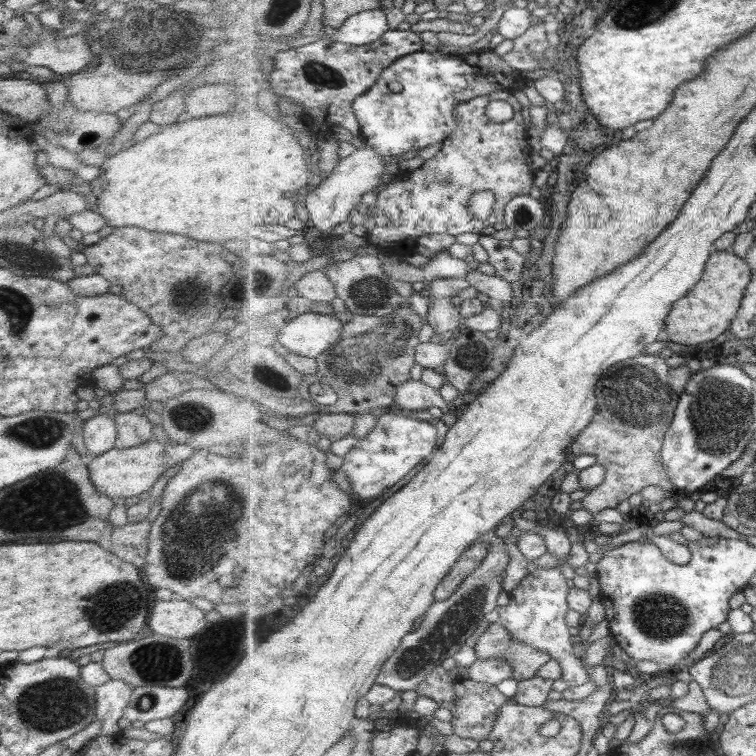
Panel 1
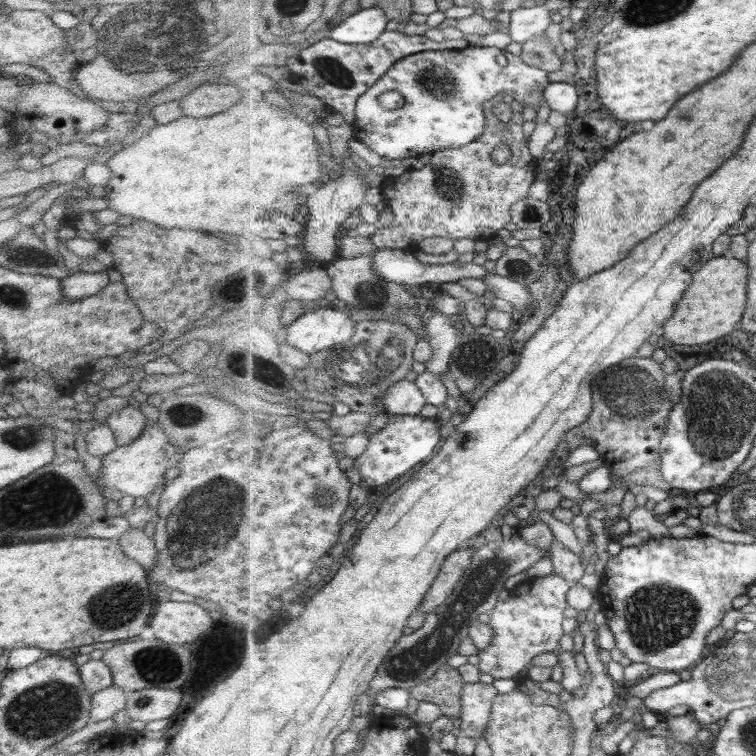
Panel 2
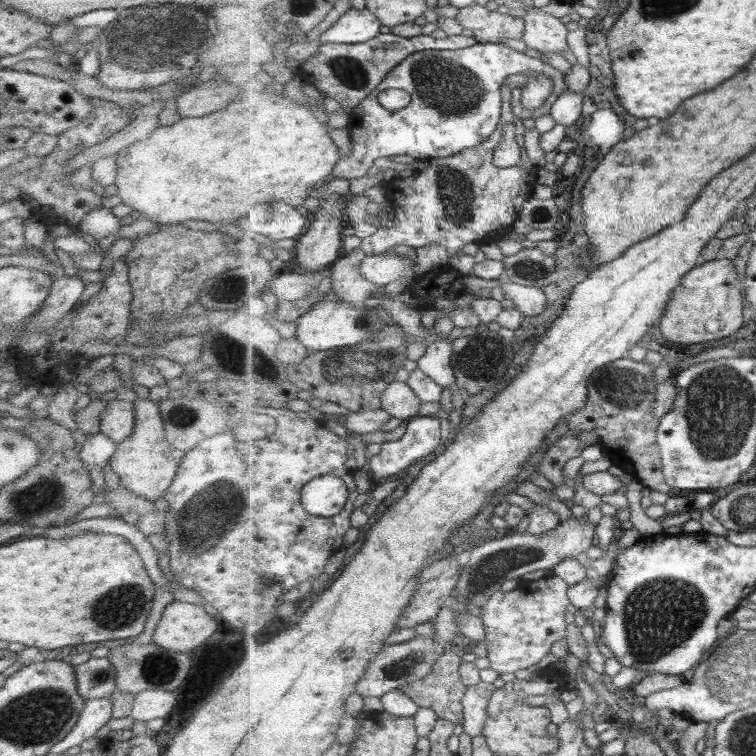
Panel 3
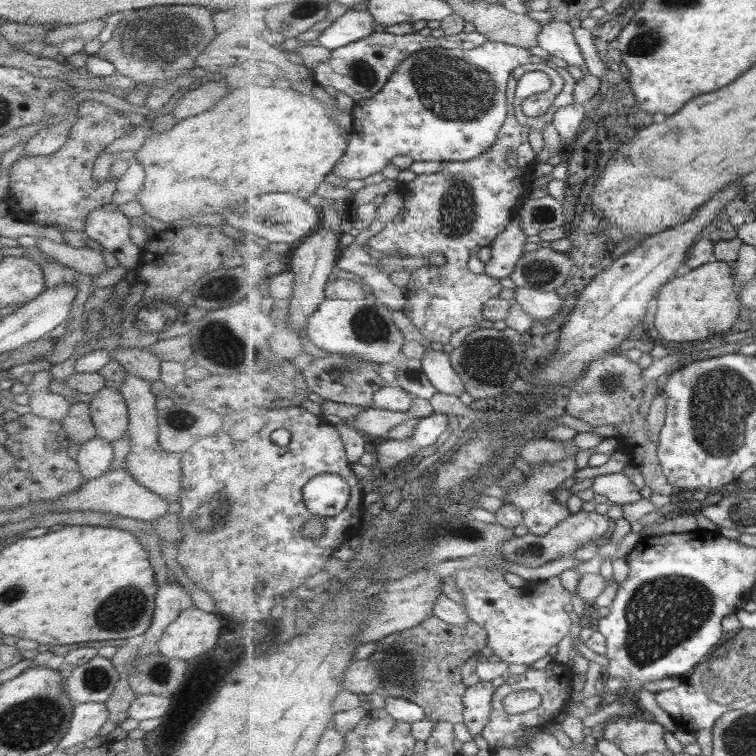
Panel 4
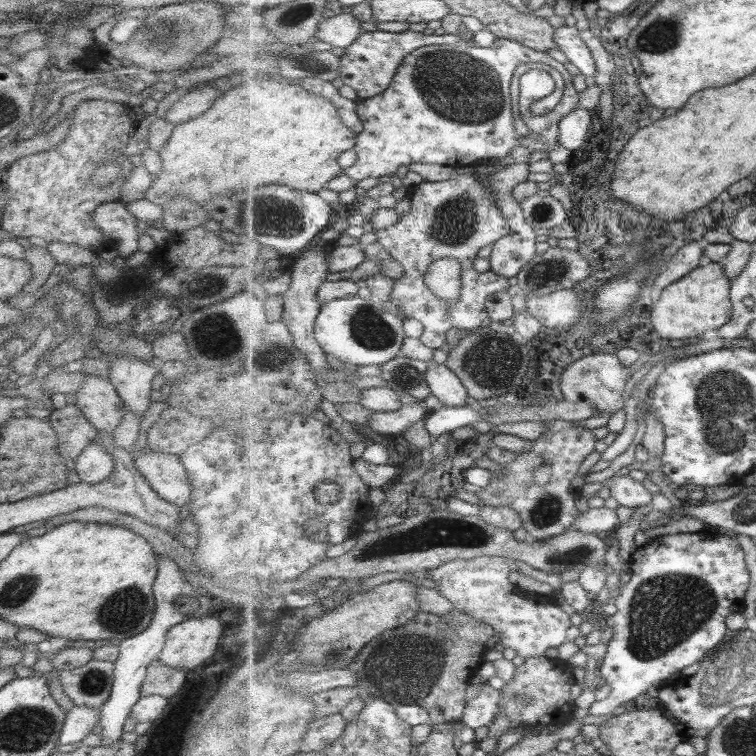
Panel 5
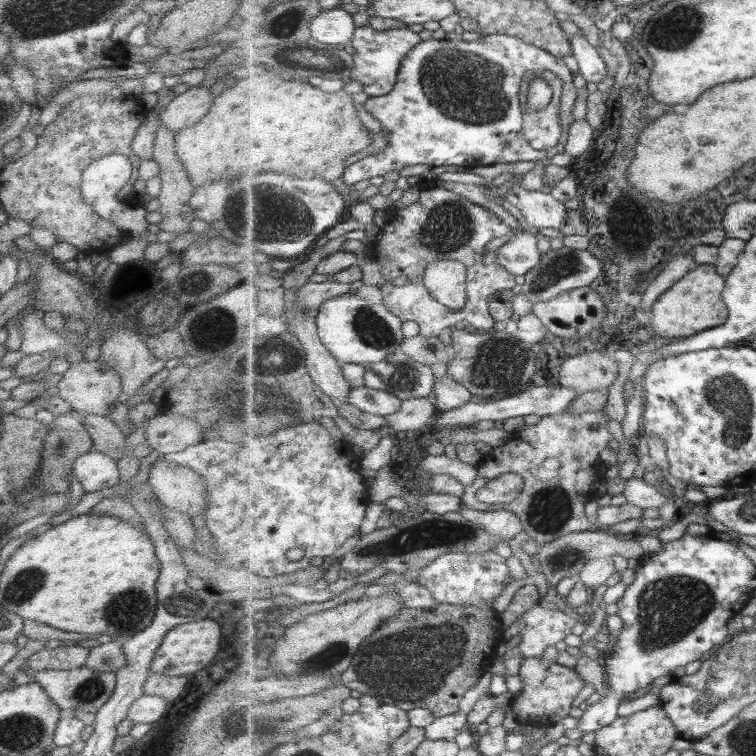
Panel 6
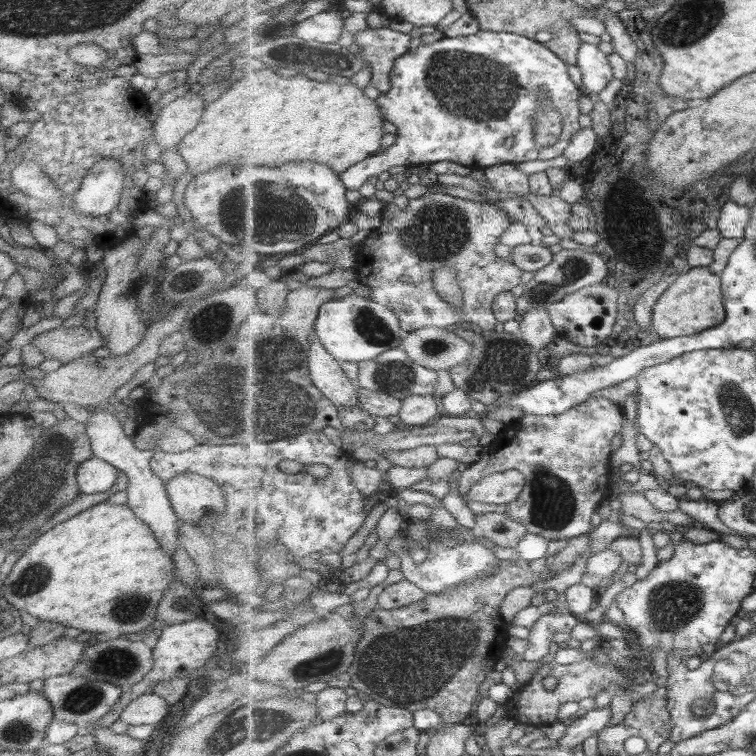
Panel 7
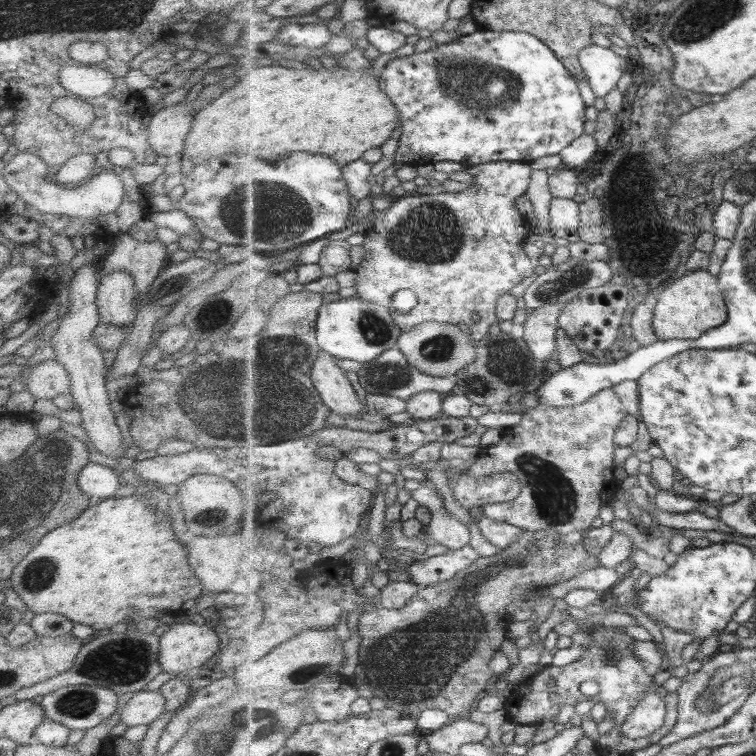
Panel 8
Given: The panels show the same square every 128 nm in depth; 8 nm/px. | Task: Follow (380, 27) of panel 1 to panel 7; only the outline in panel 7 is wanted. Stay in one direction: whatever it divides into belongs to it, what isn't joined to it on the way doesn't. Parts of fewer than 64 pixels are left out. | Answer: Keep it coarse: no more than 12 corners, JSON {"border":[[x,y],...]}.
{"border":[[340,8],[297,23],[294,41],[312,46],[339,42]]}

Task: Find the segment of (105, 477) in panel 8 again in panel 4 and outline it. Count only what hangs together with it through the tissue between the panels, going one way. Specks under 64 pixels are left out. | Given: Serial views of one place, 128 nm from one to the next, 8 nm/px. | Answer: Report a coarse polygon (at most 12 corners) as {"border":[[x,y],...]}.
{"border":[[95,436],[80,444],[75,460],[83,478],[107,472],[109,442]]}

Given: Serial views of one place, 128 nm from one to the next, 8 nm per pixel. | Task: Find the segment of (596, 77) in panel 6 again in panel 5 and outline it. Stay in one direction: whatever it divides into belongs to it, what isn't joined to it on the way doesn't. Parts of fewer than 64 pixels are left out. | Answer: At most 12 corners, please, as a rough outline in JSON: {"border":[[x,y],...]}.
{"border":[[574,25],[556,29],[556,44],[581,74],[597,76],[595,58]]}

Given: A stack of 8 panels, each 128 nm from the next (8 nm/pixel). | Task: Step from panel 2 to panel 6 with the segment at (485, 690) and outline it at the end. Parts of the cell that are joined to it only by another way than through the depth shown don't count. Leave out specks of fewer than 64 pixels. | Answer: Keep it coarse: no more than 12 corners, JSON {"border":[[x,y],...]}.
{"border":[[511,693],[479,698],[468,714],[469,728],[492,717],[499,706],[507,732],[518,726]]}

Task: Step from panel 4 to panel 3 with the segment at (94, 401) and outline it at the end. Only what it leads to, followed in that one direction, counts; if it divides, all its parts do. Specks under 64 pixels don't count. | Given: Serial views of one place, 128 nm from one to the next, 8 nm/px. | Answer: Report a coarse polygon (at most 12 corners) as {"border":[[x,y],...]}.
{"border":[[112,399],[103,407],[99,432],[115,444],[133,431],[131,401]]}

